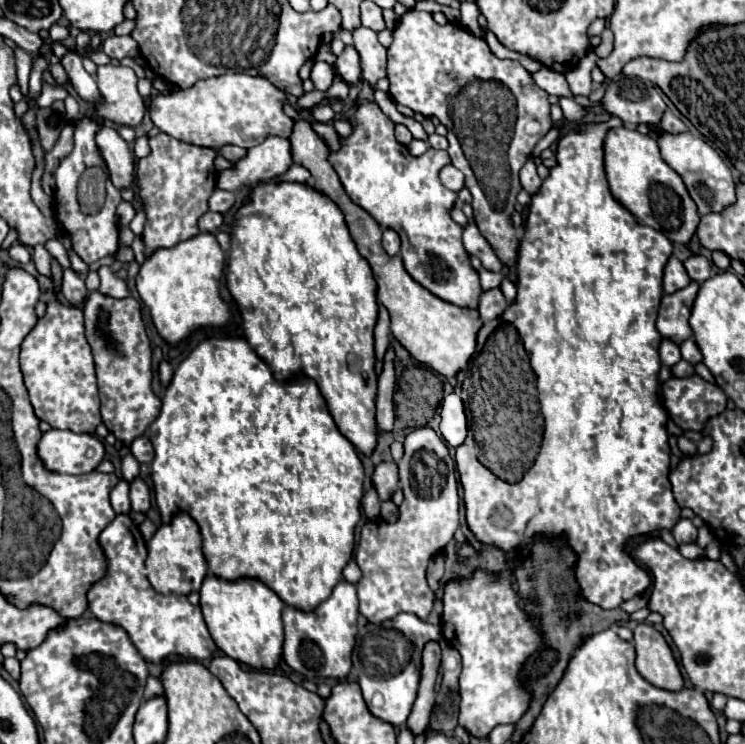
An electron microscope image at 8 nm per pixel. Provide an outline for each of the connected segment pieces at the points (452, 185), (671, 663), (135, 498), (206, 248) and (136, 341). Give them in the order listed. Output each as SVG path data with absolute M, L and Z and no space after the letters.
M445 165L445 167L441 169L441 181L443 181L445 187L449 187L449 189L455 191L455 193L459 193L459 191L465 187L465 177L463 177L463 173L461 173L459 169L455 169L453 165Z
M639 623L633 631L637 649L637 671L655 687L679 691L683 677L665 637L649 623Z
M135 479L135 481L131 483L129 497L131 497L131 507L133 507L133 511L139 511L139 513L147 513L147 511L149 511L149 507L151 507L151 491L149 491L149 487L145 485L143 479Z
M199 233L171 249L159 249L145 259L137 275L137 291L151 311L157 333L169 345L179 345L199 327L223 327L231 323L231 309L219 291L223 269L225 253L211 233Z
M93 291L83 305L83 313L87 341L95 357L103 423L117 439L131 445L135 437L147 431L161 409L161 399L151 389L151 343L143 327L139 303L133 297L113 299Z

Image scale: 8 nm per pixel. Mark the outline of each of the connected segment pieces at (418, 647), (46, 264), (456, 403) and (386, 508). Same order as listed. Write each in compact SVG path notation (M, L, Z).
M399 613L389 621L379 625L367 623L365 629L361 629L353 651L353 669L357 673L365 703L375 717L395 727L405 725L417 699L421 679L421 653L425 643L431 639L441 639L441 627L431 625L413 613Z
M37 245L35 247L35 253L33 253L33 261L37 265L37 271L45 277L51 277L51 255L47 253L47 249L43 245Z
M451 393L443 399L441 411L441 435L449 447L459 447L467 437L467 417L463 401Z
M383 501L383 503L381 503L381 519L393 523L397 517L399 517L397 505L395 505L393 501Z

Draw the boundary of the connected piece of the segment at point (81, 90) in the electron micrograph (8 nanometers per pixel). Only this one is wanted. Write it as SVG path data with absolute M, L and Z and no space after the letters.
M69 53L61 59L67 75L69 75L69 81L73 85L73 89L77 91L77 95L87 101L87 103L101 103L103 97L101 97L101 91L95 83L95 77L91 77L83 65L81 65L81 57L75 55L75 53Z

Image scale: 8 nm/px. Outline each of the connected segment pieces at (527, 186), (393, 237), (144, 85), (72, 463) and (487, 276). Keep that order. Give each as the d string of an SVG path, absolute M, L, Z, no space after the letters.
M529 159L525 163L525 167L521 169L521 185L523 189L529 193L529 195L535 195L539 191L539 185L541 185L541 177L537 175L535 171L535 163Z
M385 229L383 231L383 249L389 253L389 255L397 255L399 253L399 247L401 247L401 241L399 241L399 235L391 229Z
M146 69L145 78L142 78L138 81L138 91L145 102L145 106L149 105L149 102L146 102L146 98L151 97L152 95L152 79L154 75L155 74L153 73L153 71L151 71L150 69Z
M51 429L39 441L39 457L51 471L81 475L97 469L105 447L95 435Z
M479 269L479 275L481 275L481 287L485 291L499 287L501 285L501 279L503 279L501 273L493 273L493 271L487 271L487 269Z

